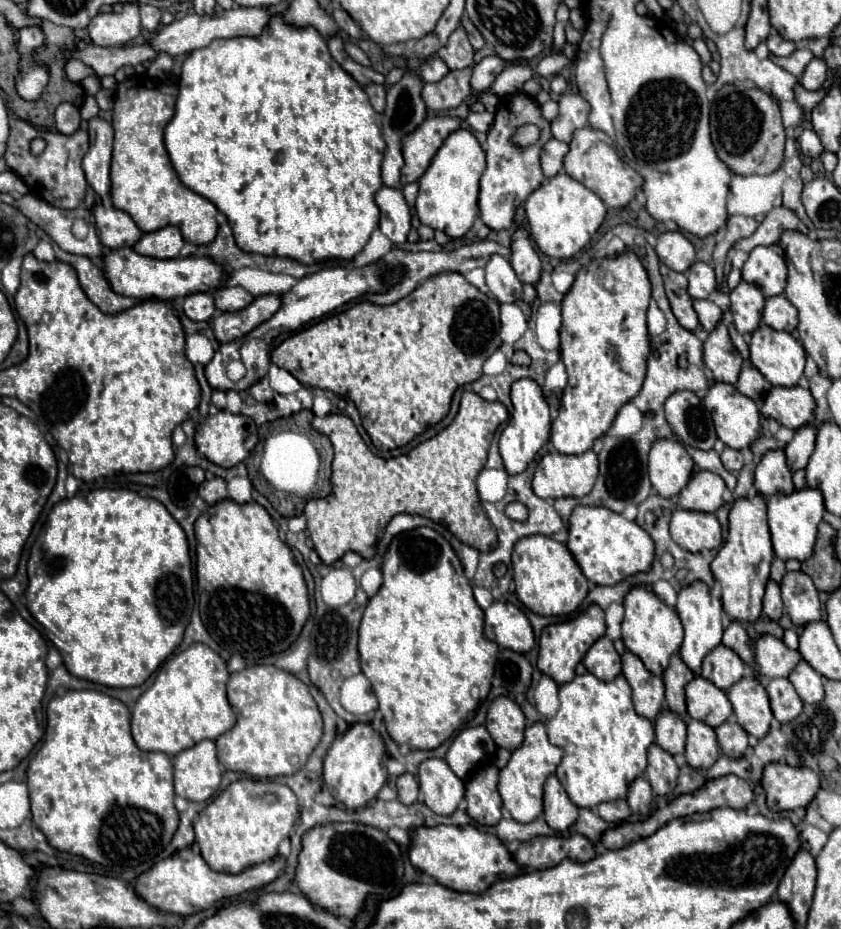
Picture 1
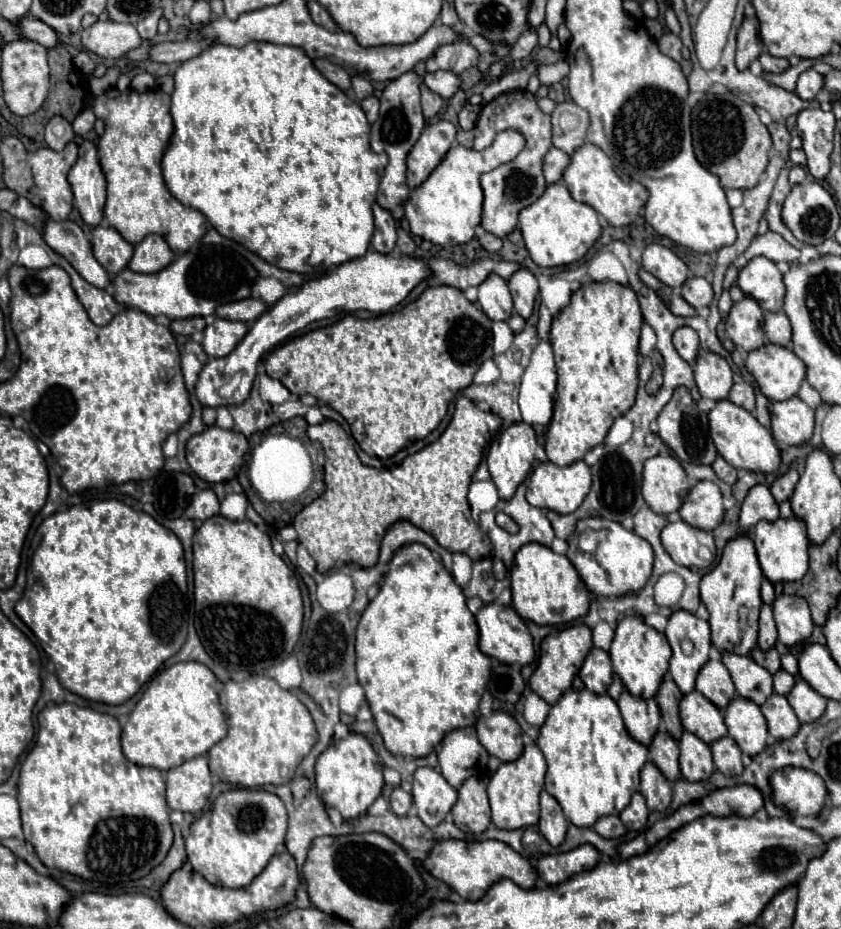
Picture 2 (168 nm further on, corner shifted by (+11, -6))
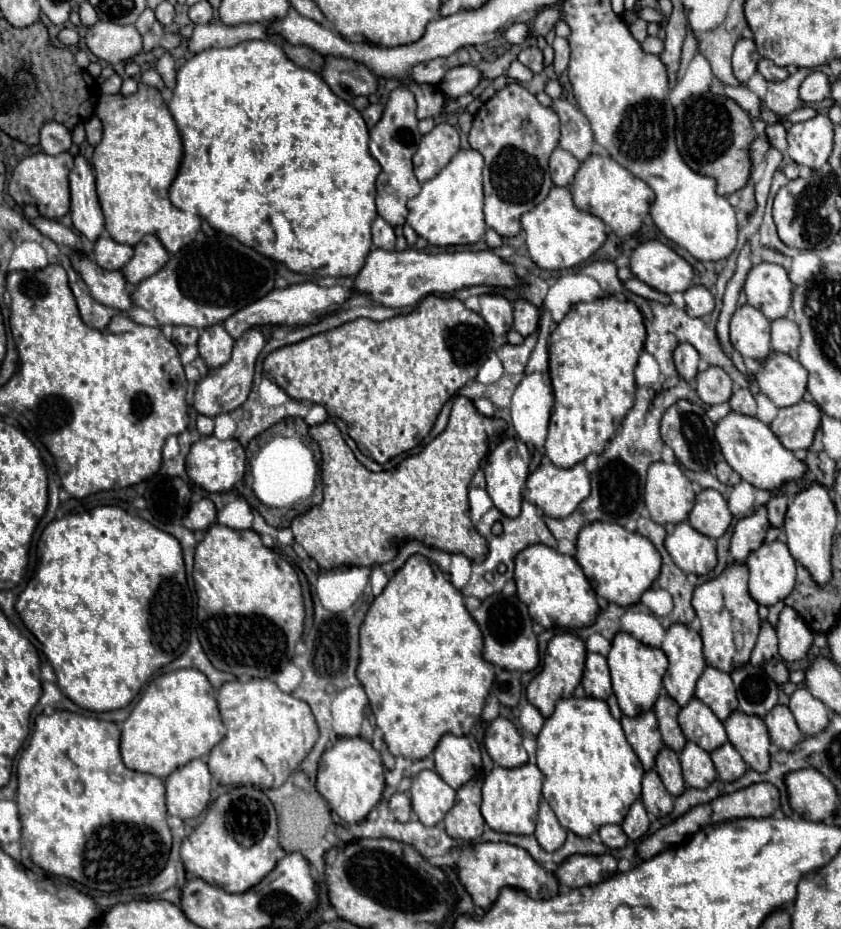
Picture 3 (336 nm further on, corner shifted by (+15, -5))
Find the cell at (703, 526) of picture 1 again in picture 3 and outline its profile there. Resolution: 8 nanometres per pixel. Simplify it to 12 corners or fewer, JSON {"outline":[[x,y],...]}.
{"outline":[[679,522],[665,548],[685,574],[717,564],[713,540]]}

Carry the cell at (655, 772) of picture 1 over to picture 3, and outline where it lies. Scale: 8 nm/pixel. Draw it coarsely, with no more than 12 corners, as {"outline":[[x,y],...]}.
{"outline":[[647,770],[641,800],[655,818],[667,816],[673,796],[659,774]]}

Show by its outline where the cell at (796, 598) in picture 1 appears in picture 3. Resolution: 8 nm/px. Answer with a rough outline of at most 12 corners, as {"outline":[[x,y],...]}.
{"outline":[[797,610],[779,614],[779,654],[801,660],[813,644]]}

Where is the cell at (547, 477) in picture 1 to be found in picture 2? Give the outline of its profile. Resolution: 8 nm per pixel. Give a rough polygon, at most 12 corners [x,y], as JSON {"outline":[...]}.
{"outline":[[585,461],[539,463],[527,501],[559,515],[573,513],[591,489]]}

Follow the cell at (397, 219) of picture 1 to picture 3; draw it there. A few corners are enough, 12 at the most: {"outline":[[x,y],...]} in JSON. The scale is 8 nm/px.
{"outline":[[373,220],[373,246],[395,250],[393,226]]}

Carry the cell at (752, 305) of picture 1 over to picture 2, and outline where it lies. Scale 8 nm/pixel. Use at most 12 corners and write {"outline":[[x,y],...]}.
{"outline":[[745,297],[727,315],[729,339],[749,351],[765,345],[763,311]]}

